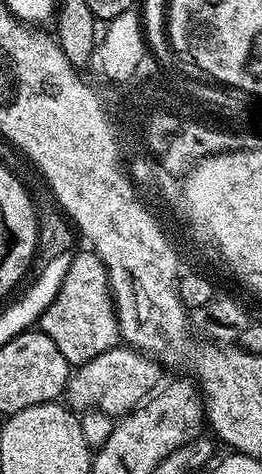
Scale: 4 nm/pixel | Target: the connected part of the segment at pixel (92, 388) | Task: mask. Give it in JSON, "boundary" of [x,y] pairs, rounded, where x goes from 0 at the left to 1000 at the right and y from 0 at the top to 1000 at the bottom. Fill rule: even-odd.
{"boundary":[[[454,730],[412,738],[397,747],[351,755],[351,764],[321,764],[279,778],[256,810],[256,850],[290,865],[374,861],[385,869],[408,869],[420,878],[462,882],[485,869],[511,867],[531,852],[546,850],[607,816],[603,800],[615,797],[618,785],[603,778],[603,768],[599,757],[523,743],[519,736],[492,730]]]}

